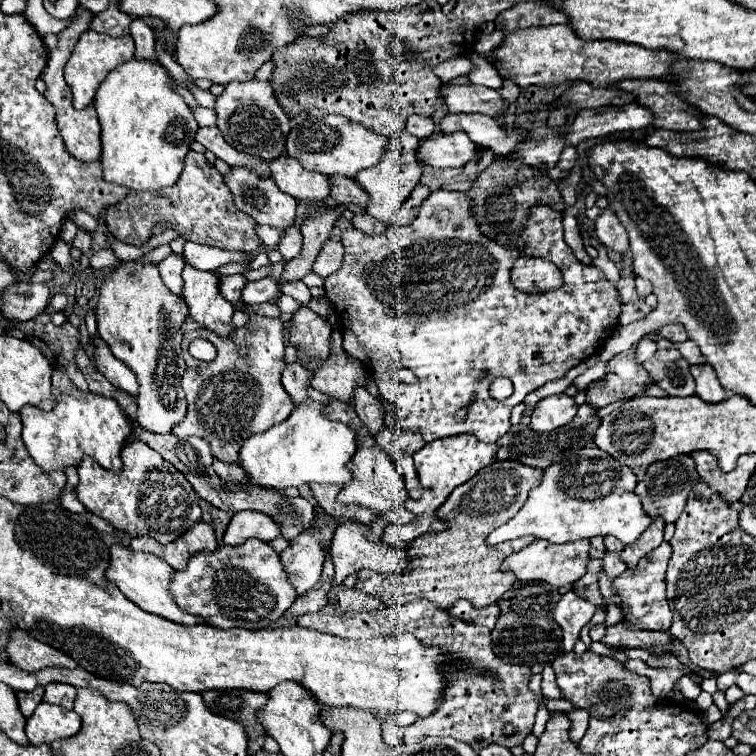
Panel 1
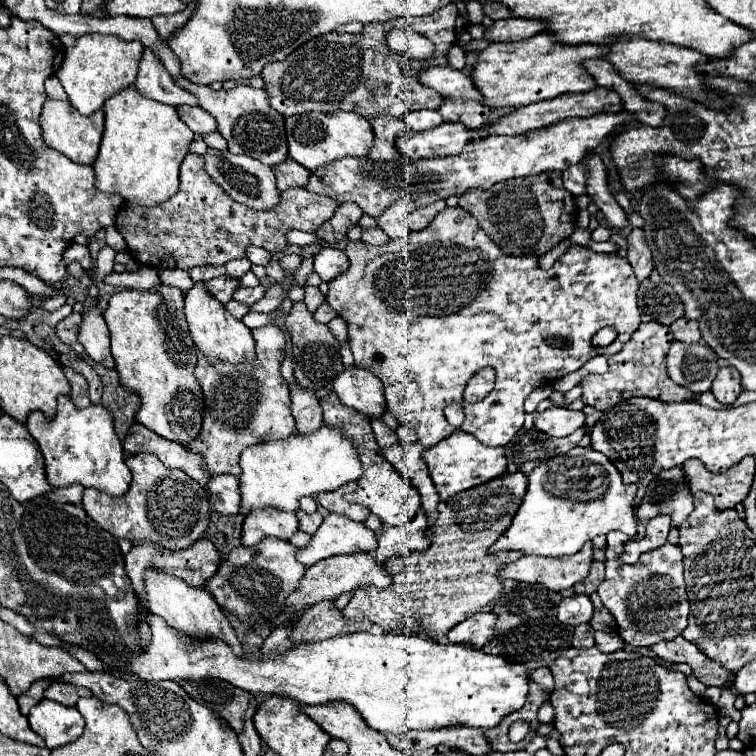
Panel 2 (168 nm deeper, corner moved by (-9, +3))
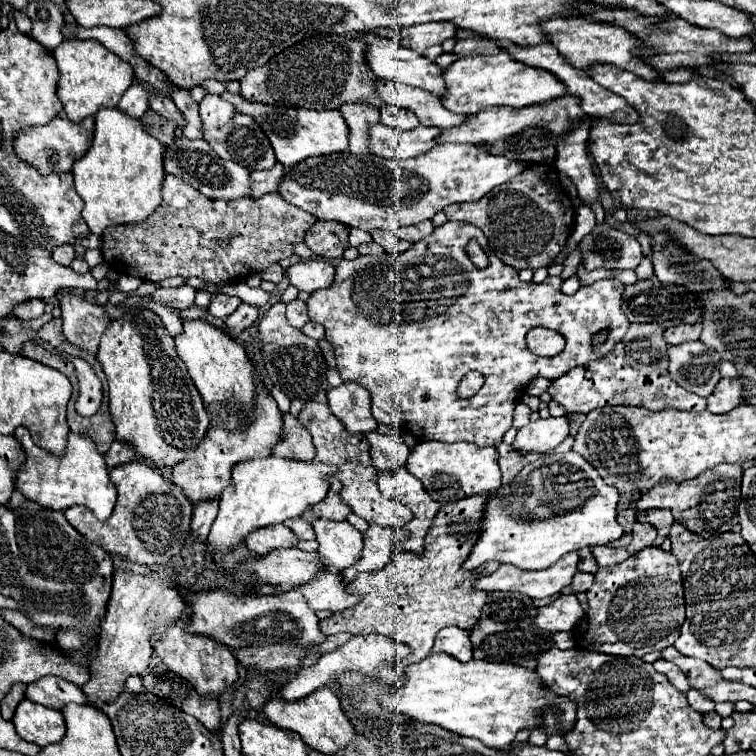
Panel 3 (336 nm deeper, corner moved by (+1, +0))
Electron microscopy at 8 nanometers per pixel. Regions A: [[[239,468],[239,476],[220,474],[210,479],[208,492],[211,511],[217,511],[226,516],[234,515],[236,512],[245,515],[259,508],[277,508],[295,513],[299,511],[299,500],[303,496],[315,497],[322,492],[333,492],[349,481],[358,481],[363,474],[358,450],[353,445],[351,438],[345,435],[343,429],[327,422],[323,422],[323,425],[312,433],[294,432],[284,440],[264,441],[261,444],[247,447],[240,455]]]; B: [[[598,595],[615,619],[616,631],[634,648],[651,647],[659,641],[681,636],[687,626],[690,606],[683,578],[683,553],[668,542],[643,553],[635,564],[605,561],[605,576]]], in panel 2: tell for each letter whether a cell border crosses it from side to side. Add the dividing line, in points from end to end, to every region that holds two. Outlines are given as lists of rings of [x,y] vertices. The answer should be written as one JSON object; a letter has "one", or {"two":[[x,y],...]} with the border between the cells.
{"A":{"two":[[239,476],[238,494],[239,511]]},"B":"one"}

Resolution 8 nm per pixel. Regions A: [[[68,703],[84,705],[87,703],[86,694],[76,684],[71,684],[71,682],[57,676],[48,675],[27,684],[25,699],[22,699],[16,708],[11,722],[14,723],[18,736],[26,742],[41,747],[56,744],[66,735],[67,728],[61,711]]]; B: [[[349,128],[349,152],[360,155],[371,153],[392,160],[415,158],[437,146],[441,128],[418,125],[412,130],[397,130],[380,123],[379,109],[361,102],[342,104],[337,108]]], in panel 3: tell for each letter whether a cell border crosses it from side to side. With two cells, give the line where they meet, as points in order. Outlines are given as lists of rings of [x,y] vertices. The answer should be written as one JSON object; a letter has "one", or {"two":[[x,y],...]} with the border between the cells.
{"A":{"two":[[25,699],[43,705],[61,710]]},"B":{"two":[[379,121],[374,123],[368,131],[369,152]]}}

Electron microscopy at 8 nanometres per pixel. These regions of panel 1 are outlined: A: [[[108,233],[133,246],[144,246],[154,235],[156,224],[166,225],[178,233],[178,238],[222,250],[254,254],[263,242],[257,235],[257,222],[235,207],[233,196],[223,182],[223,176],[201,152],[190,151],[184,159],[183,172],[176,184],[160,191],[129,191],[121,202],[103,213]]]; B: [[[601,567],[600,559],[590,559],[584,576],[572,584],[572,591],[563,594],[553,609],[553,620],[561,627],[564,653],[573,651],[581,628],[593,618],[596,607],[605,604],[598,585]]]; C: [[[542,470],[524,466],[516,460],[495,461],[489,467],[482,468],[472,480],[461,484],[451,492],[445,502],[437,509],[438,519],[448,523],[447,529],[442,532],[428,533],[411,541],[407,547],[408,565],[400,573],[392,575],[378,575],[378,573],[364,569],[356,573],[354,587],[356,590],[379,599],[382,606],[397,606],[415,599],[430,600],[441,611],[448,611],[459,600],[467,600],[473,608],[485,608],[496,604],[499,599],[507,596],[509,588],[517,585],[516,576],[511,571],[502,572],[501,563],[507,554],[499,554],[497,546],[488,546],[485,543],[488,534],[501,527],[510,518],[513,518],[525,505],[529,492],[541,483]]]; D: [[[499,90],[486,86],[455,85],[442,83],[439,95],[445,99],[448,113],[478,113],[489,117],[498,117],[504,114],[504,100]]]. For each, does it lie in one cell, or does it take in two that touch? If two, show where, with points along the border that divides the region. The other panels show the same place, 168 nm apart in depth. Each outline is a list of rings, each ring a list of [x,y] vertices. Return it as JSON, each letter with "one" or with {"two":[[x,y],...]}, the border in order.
{"A":"one","B":{"two":[[571,591],[574,591],[595,607]]},"C":"one","D":"one"}

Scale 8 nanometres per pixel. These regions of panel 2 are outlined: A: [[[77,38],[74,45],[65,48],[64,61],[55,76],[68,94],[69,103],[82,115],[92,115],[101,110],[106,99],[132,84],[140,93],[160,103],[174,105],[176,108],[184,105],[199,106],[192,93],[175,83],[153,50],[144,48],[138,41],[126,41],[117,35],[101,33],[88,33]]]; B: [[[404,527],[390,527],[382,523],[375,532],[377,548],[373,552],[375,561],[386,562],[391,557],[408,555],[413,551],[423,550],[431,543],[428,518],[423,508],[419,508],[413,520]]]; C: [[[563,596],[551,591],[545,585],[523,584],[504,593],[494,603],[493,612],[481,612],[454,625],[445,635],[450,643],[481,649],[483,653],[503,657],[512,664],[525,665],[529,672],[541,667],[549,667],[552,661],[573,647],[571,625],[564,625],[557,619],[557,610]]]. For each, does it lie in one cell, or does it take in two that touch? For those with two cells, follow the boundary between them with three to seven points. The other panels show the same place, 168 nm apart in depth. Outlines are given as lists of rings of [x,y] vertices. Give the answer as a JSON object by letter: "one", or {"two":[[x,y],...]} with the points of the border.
{"A":{"two":[[145,48],[139,60],[134,83]]},"B":"one","C":{"two":[[494,612],[496,619],[493,626],[493,636],[480,648]]}}

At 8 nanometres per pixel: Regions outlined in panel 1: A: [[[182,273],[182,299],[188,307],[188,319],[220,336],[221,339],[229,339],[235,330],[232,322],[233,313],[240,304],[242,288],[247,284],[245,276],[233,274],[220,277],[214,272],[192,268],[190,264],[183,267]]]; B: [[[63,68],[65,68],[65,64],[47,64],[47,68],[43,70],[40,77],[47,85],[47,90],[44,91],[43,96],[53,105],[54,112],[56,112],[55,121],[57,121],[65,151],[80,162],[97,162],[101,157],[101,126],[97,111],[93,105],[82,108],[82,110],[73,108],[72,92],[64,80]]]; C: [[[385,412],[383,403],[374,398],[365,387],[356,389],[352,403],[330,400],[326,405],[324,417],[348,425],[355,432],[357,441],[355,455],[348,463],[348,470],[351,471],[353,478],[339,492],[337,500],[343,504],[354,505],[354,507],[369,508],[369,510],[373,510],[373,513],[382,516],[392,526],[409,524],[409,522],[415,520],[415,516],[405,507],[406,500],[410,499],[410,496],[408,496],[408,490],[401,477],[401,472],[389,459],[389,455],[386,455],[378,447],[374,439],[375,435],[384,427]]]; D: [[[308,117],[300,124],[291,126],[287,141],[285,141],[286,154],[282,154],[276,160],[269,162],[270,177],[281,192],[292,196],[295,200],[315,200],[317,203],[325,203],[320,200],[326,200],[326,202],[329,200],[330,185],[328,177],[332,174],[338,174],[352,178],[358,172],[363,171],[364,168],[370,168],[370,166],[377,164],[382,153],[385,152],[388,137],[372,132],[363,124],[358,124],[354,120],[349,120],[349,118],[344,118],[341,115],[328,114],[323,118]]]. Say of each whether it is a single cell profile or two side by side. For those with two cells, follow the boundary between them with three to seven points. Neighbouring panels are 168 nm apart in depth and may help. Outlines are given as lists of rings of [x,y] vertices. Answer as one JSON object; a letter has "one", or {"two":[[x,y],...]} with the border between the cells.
{"A":{"two":[[220,277],[217,290],[227,301],[236,307]]},"B":"one","C":{"two":[[352,403],[354,412],[362,424],[374,436]]},"D":{"two":[[286,153],[306,169],[320,171],[327,177]]}}

